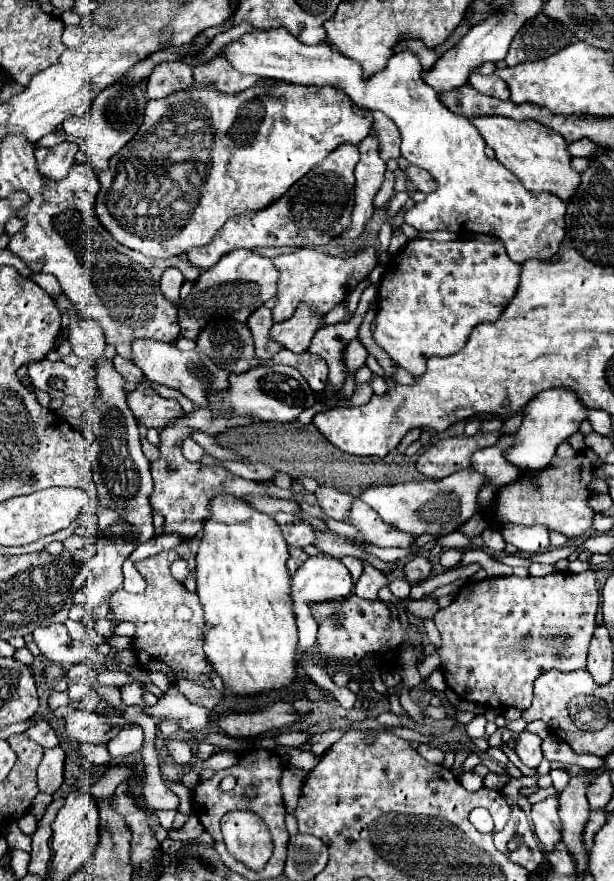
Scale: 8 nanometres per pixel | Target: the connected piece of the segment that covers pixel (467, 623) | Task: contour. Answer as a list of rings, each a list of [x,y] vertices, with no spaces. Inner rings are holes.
[[[586,570],[580,574],[570,572],[552,572],[542,578],[518,578],[518,576],[504,576],[504,578],[484,578],[480,582],[466,582],[458,594],[454,596],[452,604],[440,608],[434,616],[434,624],[442,634],[440,646],[440,660],[442,660],[442,674],[446,684],[450,680],[450,688],[468,702],[482,704],[486,708],[500,710],[502,706],[514,706],[526,710],[532,702],[532,684],[534,680],[556,668],[562,672],[572,672],[586,666],[586,652],[588,642],[594,634],[594,618],[598,610],[598,590],[594,572]],[[530,634],[528,648],[518,650],[510,646],[518,646],[518,640]]]

